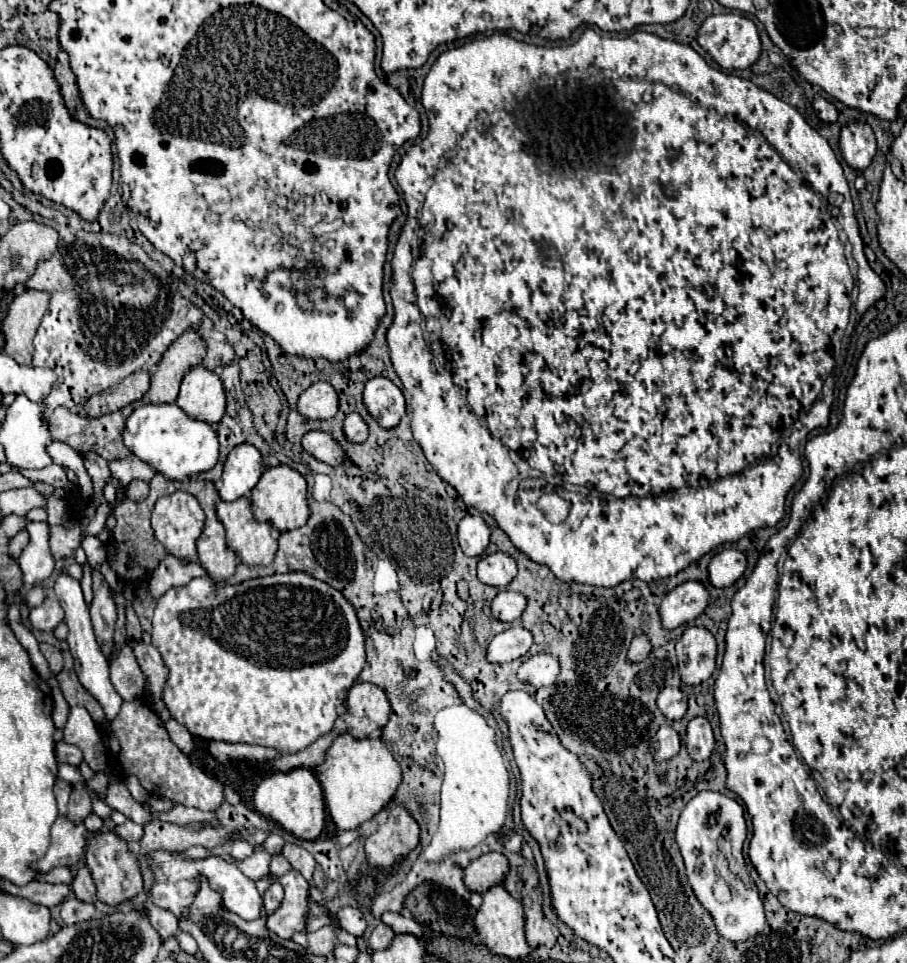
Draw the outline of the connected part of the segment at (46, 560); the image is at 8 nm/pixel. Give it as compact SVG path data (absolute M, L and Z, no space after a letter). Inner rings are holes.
M25 516L27 532L31 536L29 544L19 556L19 566L23 570L23 580L31 586L43 582L53 572L53 556L49 550L49 524L33 522Z

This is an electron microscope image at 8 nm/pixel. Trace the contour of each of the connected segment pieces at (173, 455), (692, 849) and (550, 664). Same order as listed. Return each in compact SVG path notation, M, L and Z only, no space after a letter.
M175 402L173 404L145 404L137 408L123 430L125 446L141 460L149 462L157 472L171 480L181 480L199 472L207 472L217 464L219 438L211 424L193 420Z
M703 790L689 800L689 804L681 812L675 830L675 842L685 860L689 884L697 894L699 902L703 902L703 906L707 906L707 910L711 912L719 934L723 934L723 938L731 942L747 940L761 932L765 926L763 904L759 900L755 884L749 878L745 882L745 878L737 874L745 868L743 858L745 838L747 828L743 806L737 800L713 790Z
M533 654L519 668L519 680L533 686L549 686L559 676L559 660L553 654Z

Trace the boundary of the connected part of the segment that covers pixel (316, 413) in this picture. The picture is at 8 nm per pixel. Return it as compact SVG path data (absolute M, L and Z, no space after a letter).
M313 382L301 396L297 410L307 416L309 420L323 420L333 418L339 408L339 396L329 382Z

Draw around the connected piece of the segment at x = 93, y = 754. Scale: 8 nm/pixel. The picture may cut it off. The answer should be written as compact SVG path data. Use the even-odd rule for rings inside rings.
M73 706L69 720L63 728L63 742L75 744L83 750L85 762L90 767L106 767L108 763L99 726L93 722L83 706Z

